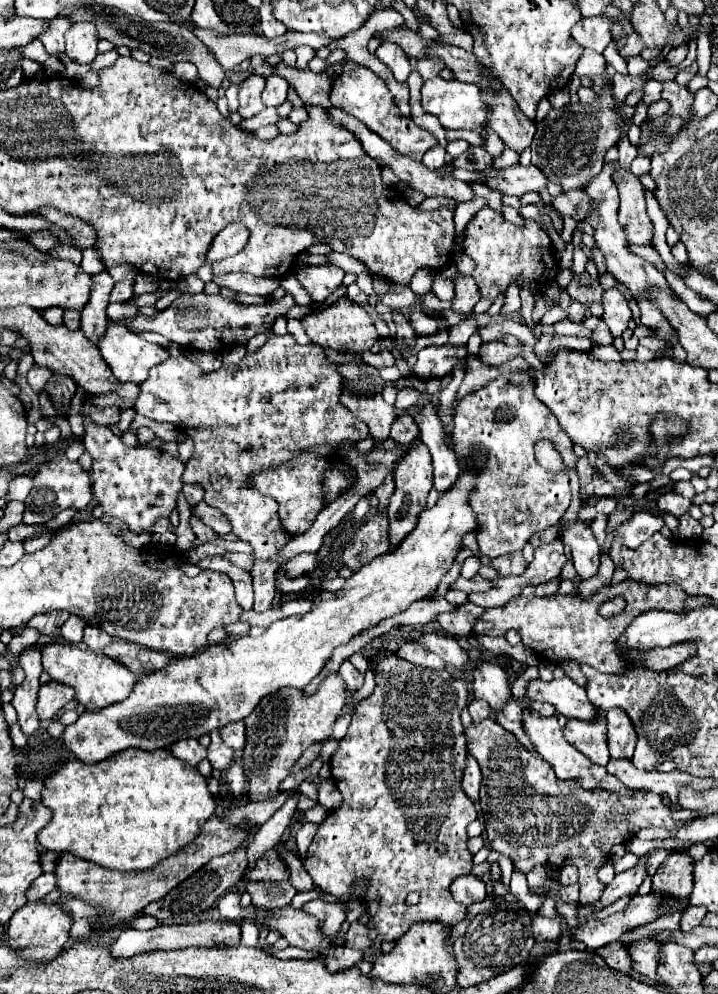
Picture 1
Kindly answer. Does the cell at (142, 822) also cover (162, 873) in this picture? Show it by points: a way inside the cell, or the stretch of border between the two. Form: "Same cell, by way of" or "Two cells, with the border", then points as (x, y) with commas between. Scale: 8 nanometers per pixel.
Two cells, with the border (119, 871), (143, 871), (155, 867), (161, 860), (174, 855), (176, 851), (185, 847), (185, 844), (192, 841)

